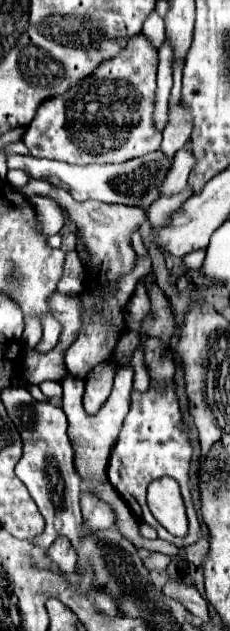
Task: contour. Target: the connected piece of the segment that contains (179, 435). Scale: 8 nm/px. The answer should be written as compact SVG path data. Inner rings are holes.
M169 382L163 388L157 390L147 390L145 394L133 390L131 394L131 410L123 422L119 440L111 452L111 460L109 460L109 482L115 490L119 490L121 498L127 502L127 506L131 508L131 512L135 514L135 518L139 522L151 524L153 528L157 528L159 538L167 540L179 548L189 546L193 542L199 540L201 534L201 526L197 520L197 514L193 510L193 502L191 502L191 492L189 492L189 464L191 464L191 444L187 438L187 432L181 426L181 410L179 410L179 402L175 396L175 384ZM163 476L171 476L173 480L179 482L181 486L181 496L185 500L185 508L187 508L187 518L189 518L189 532L183 538L177 538L173 534L169 534L151 514L151 510L147 508L147 486L149 482L153 482L155 478L163 478Z

